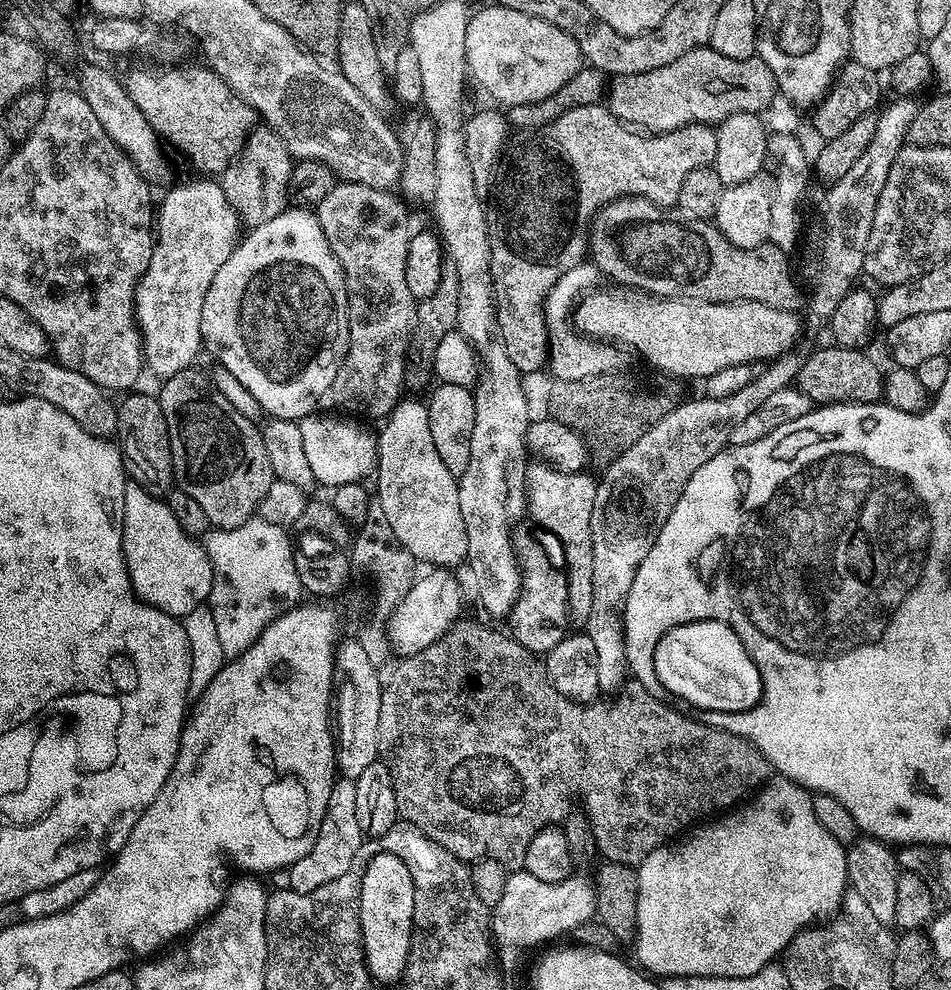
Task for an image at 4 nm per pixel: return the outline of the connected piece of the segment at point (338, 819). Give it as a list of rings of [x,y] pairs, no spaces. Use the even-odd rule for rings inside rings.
[[[337,779],[330,790],[330,802],[326,806],[326,814],[322,818],[322,826],[318,830],[318,838],[310,850],[292,867],[287,869],[288,888],[298,894],[310,894],[310,890],[318,890],[318,886],[326,886],[326,882],[334,882],[334,878],[342,878],[351,870],[354,854],[357,853],[361,841],[365,839],[358,826],[358,790],[355,780]]]

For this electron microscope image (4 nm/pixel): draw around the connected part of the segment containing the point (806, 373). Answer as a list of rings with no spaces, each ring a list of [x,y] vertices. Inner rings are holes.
[[[820,348],[817,352],[808,352],[802,362],[802,370],[798,370],[798,378],[794,387],[812,400],[813,405],[825,404],[875,404],[881,399],[884,392],[882,368],[879,368],[870,357],[860,348]]]

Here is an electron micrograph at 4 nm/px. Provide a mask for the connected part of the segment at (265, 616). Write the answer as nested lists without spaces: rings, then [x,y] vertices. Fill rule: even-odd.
[[[259,518],[247,520],[234,530],[217,528],[206,536],[208,557],[214,570],[214,582],[208,595],[207,607],[214,614],[214,626],[218,629],[218,639],[225,658],[241,656],[250,645],[270,626],[270,622],[301,603],[302,589],[298,570],[294,566],[294,544],[289,533]]]

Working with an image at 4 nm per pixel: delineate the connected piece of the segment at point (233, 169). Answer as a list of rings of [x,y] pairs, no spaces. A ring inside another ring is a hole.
[[[259,127],[243,137],[235,158],[225,166],[218,180],[232,208],[248,226],[270,222],[270,218],[278,218],[278,214],[282,214],[290,204],[293,153],[271,128]]]

